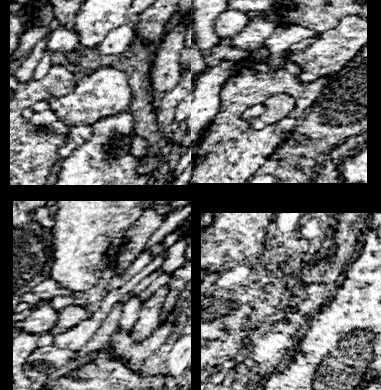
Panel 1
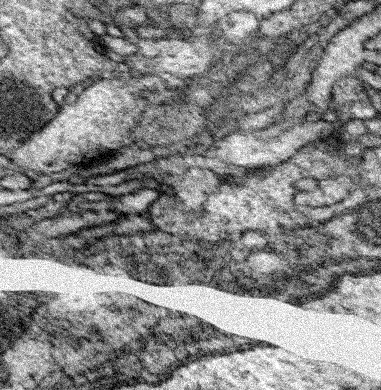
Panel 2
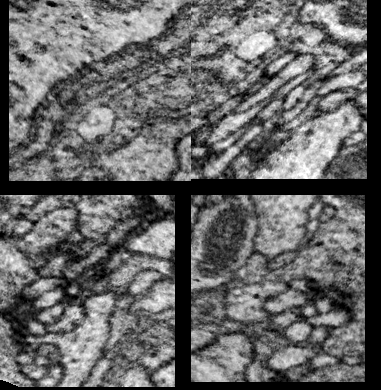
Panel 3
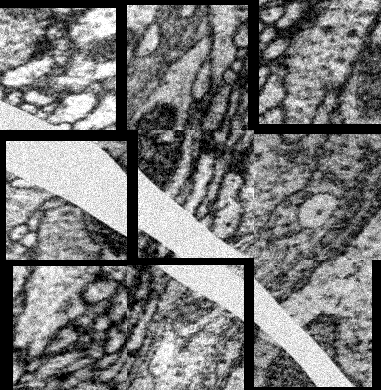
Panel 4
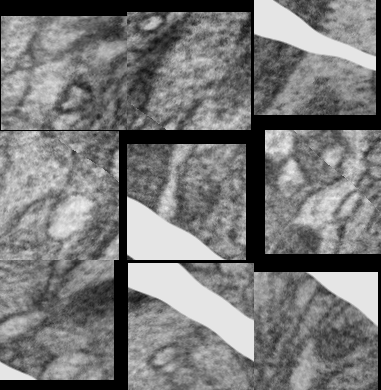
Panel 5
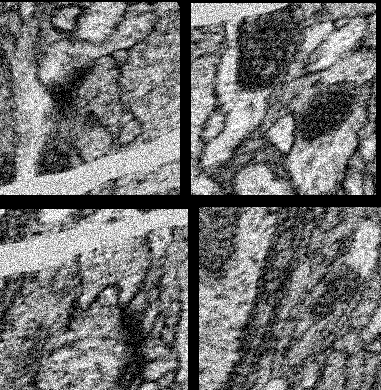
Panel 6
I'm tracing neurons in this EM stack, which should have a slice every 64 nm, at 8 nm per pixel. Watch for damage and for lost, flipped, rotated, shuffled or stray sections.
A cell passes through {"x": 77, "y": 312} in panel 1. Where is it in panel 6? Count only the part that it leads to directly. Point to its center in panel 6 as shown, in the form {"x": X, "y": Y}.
{"x": 62, "y": 19}

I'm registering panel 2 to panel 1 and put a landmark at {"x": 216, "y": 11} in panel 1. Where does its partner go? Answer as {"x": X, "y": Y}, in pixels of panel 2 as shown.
{"x": 342, "y": 67}

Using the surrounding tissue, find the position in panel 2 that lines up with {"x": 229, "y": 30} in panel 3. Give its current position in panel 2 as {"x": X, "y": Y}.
{"x": 107, "y": 328}

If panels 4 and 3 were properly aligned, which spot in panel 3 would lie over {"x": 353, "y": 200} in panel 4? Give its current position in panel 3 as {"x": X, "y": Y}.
{"x": 60, "y": 121}

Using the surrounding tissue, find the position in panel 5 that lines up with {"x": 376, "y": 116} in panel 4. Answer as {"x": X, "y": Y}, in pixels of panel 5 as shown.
{"x": 228, "y": 116}

